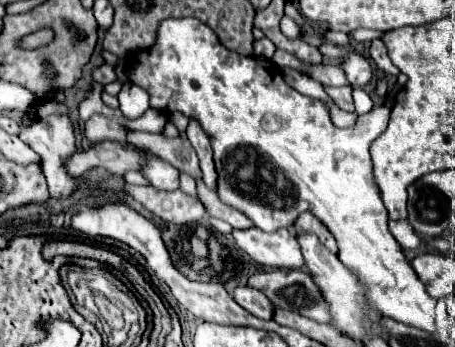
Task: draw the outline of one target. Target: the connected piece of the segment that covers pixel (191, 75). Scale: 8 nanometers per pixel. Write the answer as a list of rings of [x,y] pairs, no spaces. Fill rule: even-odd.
[[[181,17],[181,19],[165,19],[159,27],[159,35],[157,35],[157,43],[141,53],[137,53],[131,61],[131,81],[137,83],[139,87],[143,87],[145,91],[149,91],[151,95],[151,107],[153,109],[159,109],[159,111],[181,111],[185,113],[187,117],[195,117],[201,127],[207,131],[207,135],[211,137],[211,147],[213,147],[213,161],[215,161],[215,169],[217,169],[217,195],[219,199],[241,211],[243,215],[247,215],[255,227],[267,231],[267,233],[273,233],[273,231],[279,231],[281,227],[293,227],[293,223],[297,221],[297,217],[305,211],[313,213],[335,237],[337,245],[339,245],[339,257],[343,261],[343,265],[347,267],[353,267],[353,271],[359,275],[359,279],[367,285],[367,291],[369,291],[369,301],[371,305],[375,305],[375,309],[379,309],[385,317],[391,317],[391,319],[397,319],[401,323],[409,323],[413,327],[419,327],[419,329],[427,329],[427,331],[437,331],[435,327],[435,321],[433,321],[433,307],[435,307],[435,299],[431,295],[427,295],[427,289],[423,287],[423,283],[419,281],[419,277],[415,275],[413,267],[409,265],[409,261],[405,259],[403,255],[403,249],[401,245],[397,243],[397,239],[391,235],[391,231],[387,229],[387,209],[379,197],[379,189],[375,187],[373,179],[371,179],[371,143],[387,129],[387,121],[389,121],[389,107],[387,105],[379,105],[379,107],[373,107],[369,113],[361,115],[357,125],[355,127],[349,127],[349,129],[341,129],[341,127],[335,127],[333,121],[331,121],[331,115],[329,115],[329,109],[325,103],[317,101],[317,99],[311,99],[307,95],[301,95],[299,91],[295,91],[293,87],[289,87],[285,81],[283,81],[283,75],[279,73],[277,65],[273,65],[271,61],[267,59],[257,59],[257,57],[243,57],[239,53],[233,53],[233,51],[227,51],[223,45],[219,45],[219,41],[215,39],[215,33],[203,25],[199,19],[195,17]]]

